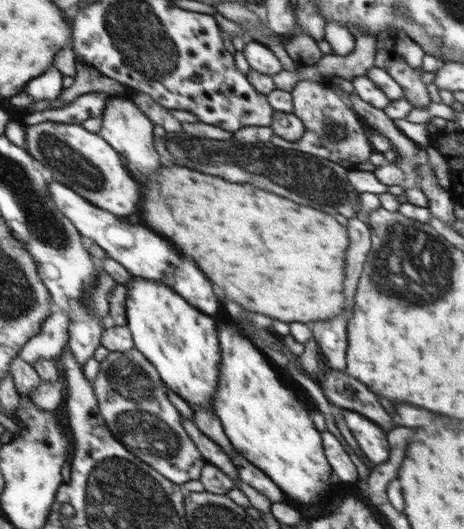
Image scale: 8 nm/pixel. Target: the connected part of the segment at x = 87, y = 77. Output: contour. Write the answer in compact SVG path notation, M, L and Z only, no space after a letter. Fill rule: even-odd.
M75 53L76 75L74 83L63 90L63 95L53 100L52 108L59 108L75 101L80 95L95 91L113 95L125 95L129 88L125 84L103 75L98 69L87 65L79 53Z

